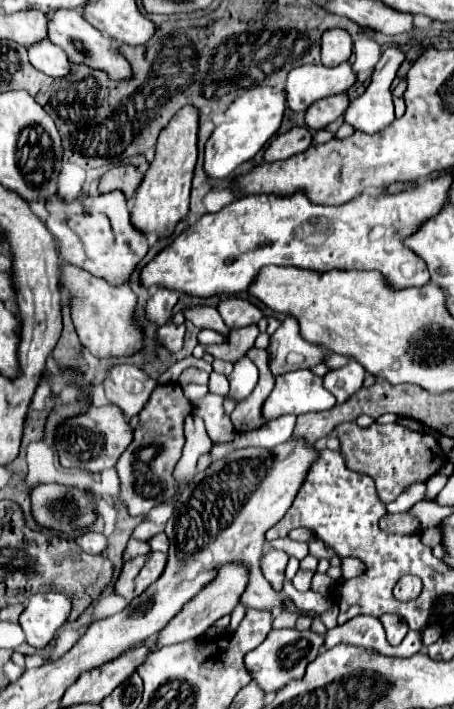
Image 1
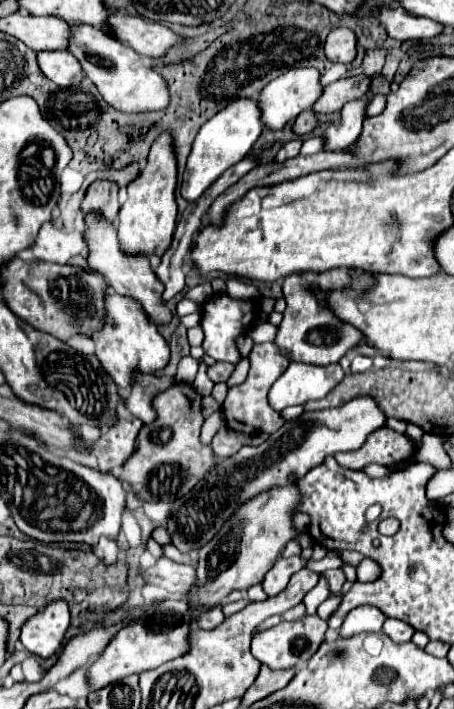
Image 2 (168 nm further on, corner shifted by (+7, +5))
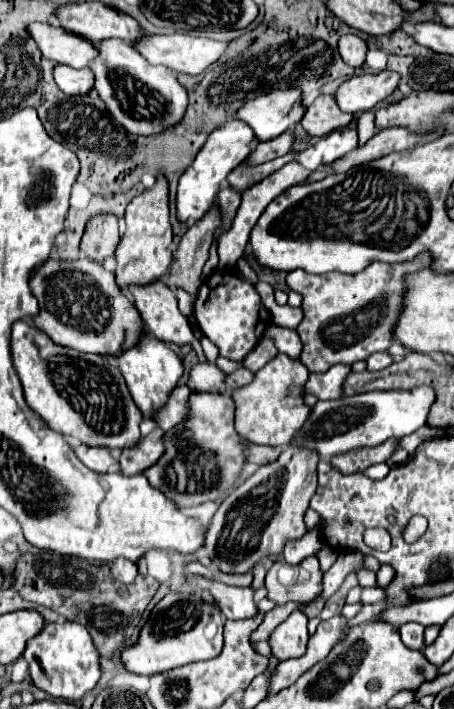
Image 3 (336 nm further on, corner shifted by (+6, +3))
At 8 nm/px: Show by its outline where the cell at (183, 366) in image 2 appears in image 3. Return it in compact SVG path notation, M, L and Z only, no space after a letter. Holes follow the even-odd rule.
M196 364L190 372L188 386L194 392L226 392L226 376L214 364Z

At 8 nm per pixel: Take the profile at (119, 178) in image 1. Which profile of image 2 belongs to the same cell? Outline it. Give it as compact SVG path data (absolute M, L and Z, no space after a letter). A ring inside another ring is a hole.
M95 180L89 188L87 194L83 198L81 210L89 212L95 208L101 208L103 216L107 220L115 220L117 212L119 212L119 184L111 182L111 180Z

